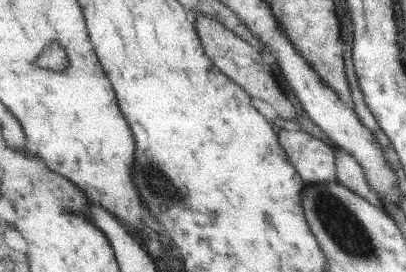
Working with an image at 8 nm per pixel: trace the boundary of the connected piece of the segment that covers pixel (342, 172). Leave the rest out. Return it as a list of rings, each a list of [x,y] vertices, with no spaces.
[[[335,147],[336,151],[336,172],[337,179],[341,185],[353,191],[353,194],[365,198],[365,201],[372,203],[375,207],[383,207],[381,198],[371,190],[367,183],[361,164],[351,157],[344,149]]]

